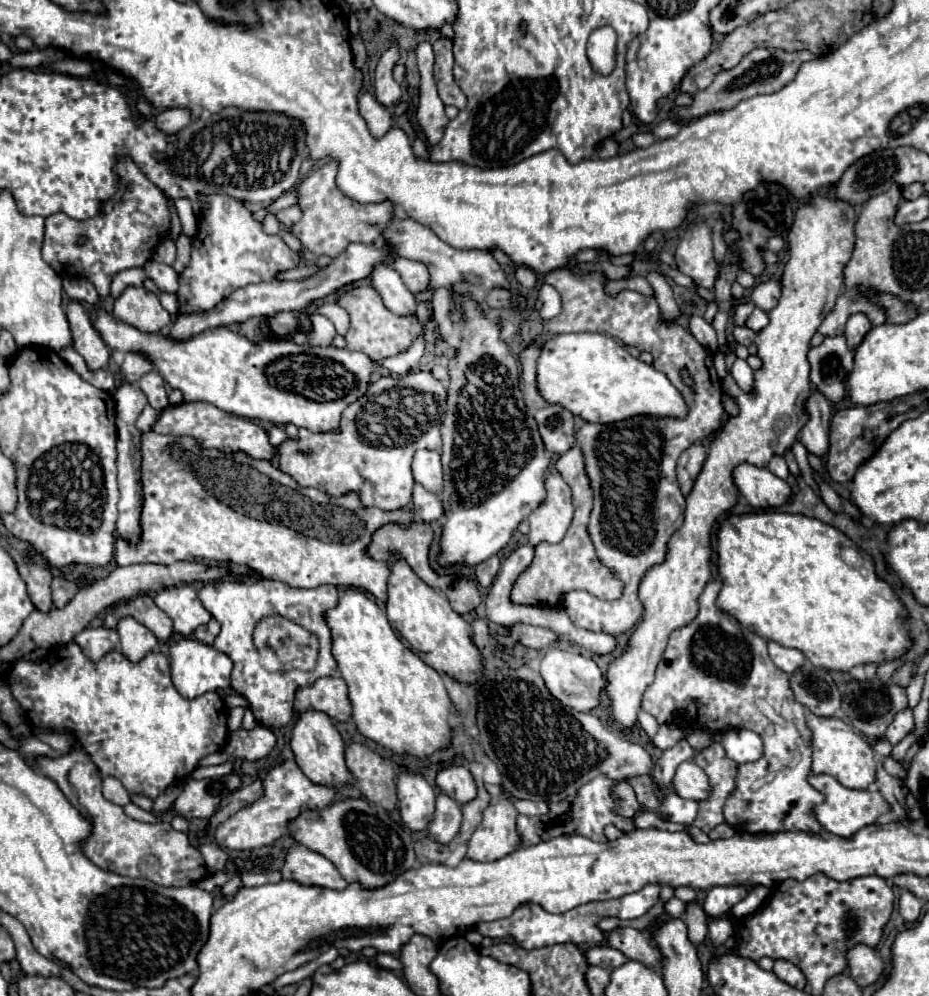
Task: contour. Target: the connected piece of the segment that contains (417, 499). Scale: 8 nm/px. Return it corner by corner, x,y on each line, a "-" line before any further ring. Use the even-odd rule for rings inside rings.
415,484
413,488
413,510
415,510
415,516
423,522
433,522
443,516
441,498
425,490
421,484

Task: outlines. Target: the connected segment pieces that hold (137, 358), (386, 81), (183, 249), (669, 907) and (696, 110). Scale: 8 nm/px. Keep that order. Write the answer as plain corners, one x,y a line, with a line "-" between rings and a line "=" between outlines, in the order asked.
125,354
119,372
125,382
135,384
143,374
147,374
151,370
153,370
153,364
147,358
141,358
141,354
=
391,42
391,46
381,54
375,70
375,98
383,106
393,106
401,100
401,86
393,78
393,66
399,60
399,46
=
181,234
179,236
179,240
177,240
177,260
175,260
175,264
173,264
173,268
181,274
183,270
185,270
185,266
189,264
189,252
191,252
191,240
185,236
185,234
=
671,898
671,900
665,904
665,910
667,910
669,916
681,918
681,916
685,914
685,904
683,904
681,900
677,900
677,898
=
753,50
751,54
747,54
735,68
731,70
723,70
719,72
711,86
707,86
705,90
699,90
697,94
693,94
693,104
691,106
675,106
671,110
671,116
675,120
681,120
681,122
689,122
693,118
701,118
705,114
711,114
711,112
723,112
723,110
731,110
733,106
737,106
741,100
747,100
747,98
753,98
757,94
773,94
777,90
781,90
783,86
787,86
799,66
807,60
813,60
815,56
807,50
803,52
785,52
785,50

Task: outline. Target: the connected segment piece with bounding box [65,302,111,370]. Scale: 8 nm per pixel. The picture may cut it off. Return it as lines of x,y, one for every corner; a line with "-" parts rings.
69,302
69,306
65,308
65,316
73,336
73,344
71,344
73,350
85,358
89,370
105,368
111,352
97,334
97,330
91,326
91,318
87,310
79,302

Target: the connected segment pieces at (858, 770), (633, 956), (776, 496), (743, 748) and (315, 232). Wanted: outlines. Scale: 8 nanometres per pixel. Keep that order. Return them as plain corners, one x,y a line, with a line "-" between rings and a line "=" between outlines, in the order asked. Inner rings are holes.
807,714
807,726
813,732
813,774
829,774
835,776
845,788
865,790
875,782
875,760
873,748
861,734
853,734
853,728
839,718
821,718
815,714
=
631,926
615,928
607,934
607,944
619,952
623,952
629,960
637,960
645,966
659,968
661,954
657,954
657,948
651,944
651,938
647,932
635,930
=
747,462
733,468
733,484
753,508
777,508
791,496
791,488
785,480
767,468
757,468
=
727,730
721,736
721,746
727,756
737,764
755,762
763,754
763,742
751,730
=
327,160
321,166
315,166
309,176
299,184
297,192
297,204
303,210
303,218
291,228
291,234
307,248
309,252
317,256
329,256
335,258
353,242
361,244
377,244
381,242
381,230
373,226
373,222
389,222
393,216
393,206
389,202
381,202
381,206
373,204
359,204
351,198
347,198
335,184
337,174
337,162

